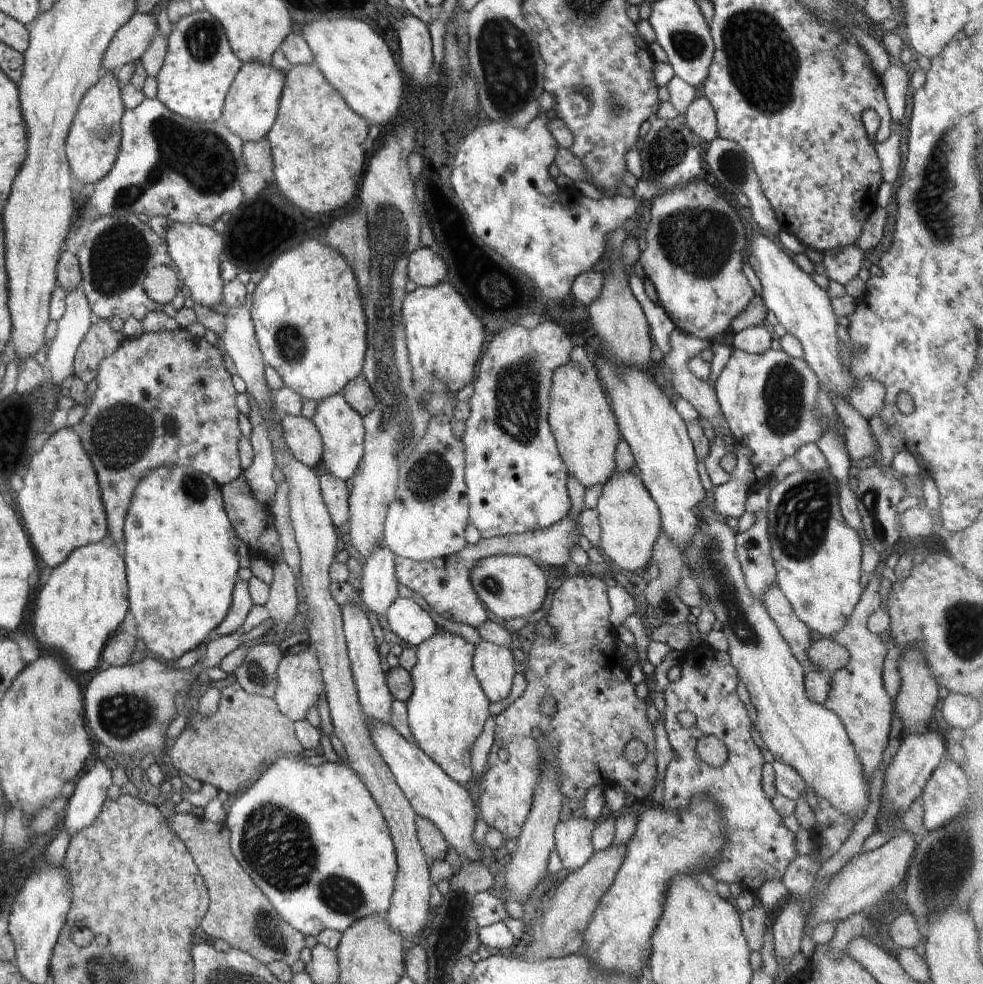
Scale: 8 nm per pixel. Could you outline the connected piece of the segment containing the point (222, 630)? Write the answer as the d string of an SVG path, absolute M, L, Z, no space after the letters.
M238 580L233 590L230 610L227 612L226 618L223 618L222 622L211 632L208 642L226 636L226 634L238 632L253 605L249 593L249 583Z

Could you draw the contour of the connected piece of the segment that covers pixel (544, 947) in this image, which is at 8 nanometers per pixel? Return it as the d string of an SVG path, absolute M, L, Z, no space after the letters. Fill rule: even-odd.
M627 844L610 845L606 850L594 851L588 862L578 870L568 873L566 878L557 888L555 897L552 900L552 907L542 916L538 924L538 942L532 942L532 946L524 952L518 952L527 959L538 960L540 954L546 956L568 956L576 954L584 942L582 934L588 928L594 911L597 909L601 898L612 886L618 869L624 862L627 853Z

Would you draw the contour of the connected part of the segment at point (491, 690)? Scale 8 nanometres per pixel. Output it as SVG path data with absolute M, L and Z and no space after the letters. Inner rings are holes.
M488 641L473 646L472 664L478 682L490 702L500 703L510 694L516 670L512 650Z

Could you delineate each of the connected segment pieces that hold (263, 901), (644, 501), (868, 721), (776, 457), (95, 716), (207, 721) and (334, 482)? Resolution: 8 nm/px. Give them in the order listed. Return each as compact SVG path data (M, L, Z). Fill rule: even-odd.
M175 811L166 815L166 820L170 830L190 851L209 892L209 907L200 921L200 928L208 936L226 940L232 949L248 952L265 965L282 961L293 968L293 964L300 960L300 951L305 947L305 936L280 918L266 895L258 886L254 886L254 882L242 870L231 851L228 825L225 822L208 822L192 813Z
M630 471L614 472L605 483L596 508L604 557L616 571L636 572L651 561L652 547L662 527L659 506L646 490L641 478Z
M874 572L870 575L870 580L866 581L866 588L863 588L860 602L847 618L846 624L832 636L837 643L846 647L850 662L847 662L844 668L832 672L828 678L829 693L822 704L836 714L844 725L868 783L871 783L878 766L885 767L889 762L885 750L889 745L893 721L893 700L883 685L883 662L887 648L880 636L867 629L870 615L884 604L878 594L881 579L882 574Z
M731 346L730 358L714 388L721 413L733 436L737 465L730 473L731 480L713 490L715 512L740 518L745 513L744 505L748 495L772 479L774 469L785 458L794 457L804 445L815 443L822 436L824 425L818 423L813 411L814 405L818 404L818 386L818 377L804 359L794 358L783 350L772 348L762 354L754 354Z
M156 656L145 657L141 662L121 667L103 666L90 680L84 690L84 716L86 724L92 732L92 738L98 744L120 754L134 754L134 752L152 752L157 759L162 755L166 742L166 728L178 714L176 712L176 696L184 692L195 680L196 670L175 669L166 665L166 662Z
M236 681L221 688L219 707L213 716L204 718L198 712L188 715L189 723L168 751L172 764L189 782L212 784L229 795L252 780L268 758L274 760L276 754L297 756L304 750L295 735L295 722L278 710L276 701L250 694Z
M326 473L319 478L324 504L336 528L349 519L349 484Z

